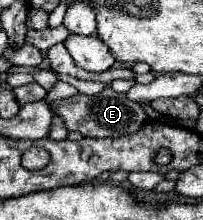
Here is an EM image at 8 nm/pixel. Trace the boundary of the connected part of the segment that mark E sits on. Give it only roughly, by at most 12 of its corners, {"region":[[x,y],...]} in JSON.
{"region":[[106,86],[94,96],[50,102],[68,130],[86,138],[136,134],[138,102]]}

